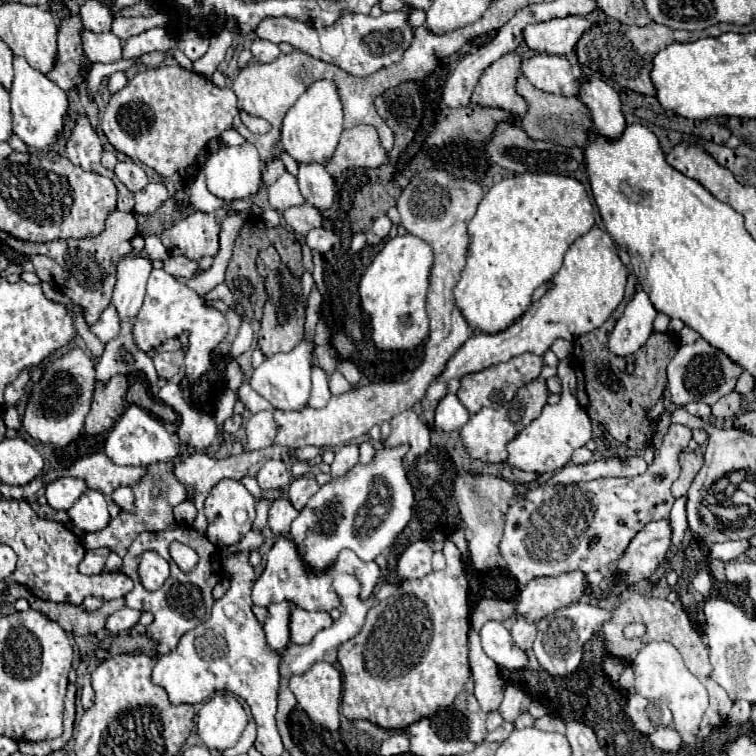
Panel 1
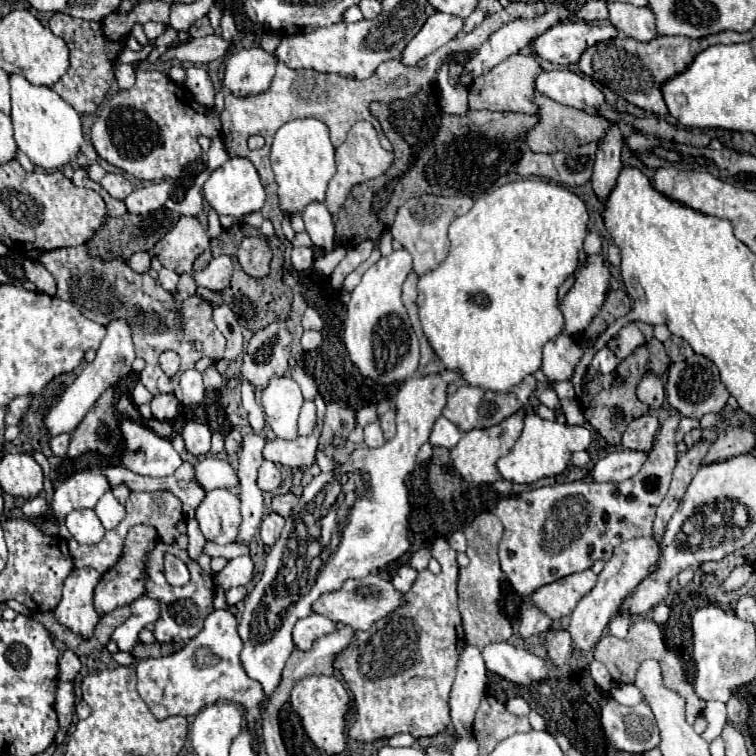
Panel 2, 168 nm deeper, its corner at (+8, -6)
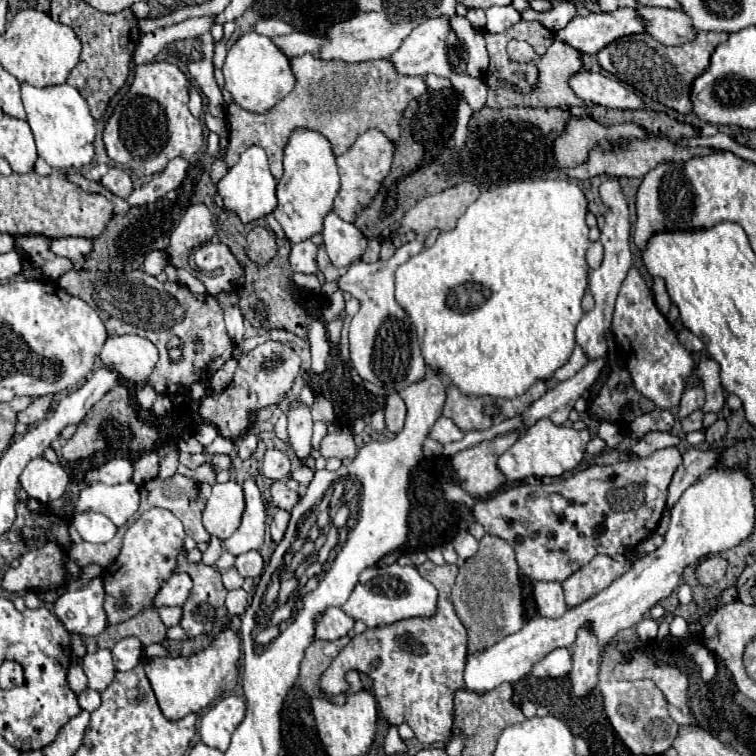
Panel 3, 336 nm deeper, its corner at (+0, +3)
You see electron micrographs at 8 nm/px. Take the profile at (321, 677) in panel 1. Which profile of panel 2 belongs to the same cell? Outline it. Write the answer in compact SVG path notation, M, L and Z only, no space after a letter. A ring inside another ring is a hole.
M309 675L295 683L291 691L291 705L297 711L297 715L303 721L303 729L309 735L309 739L323 749L327 755L337 755L345 749L345 713L347 713L347 703L349 703L349 693L343 687L341 681L335 677L325 677L325 675Z

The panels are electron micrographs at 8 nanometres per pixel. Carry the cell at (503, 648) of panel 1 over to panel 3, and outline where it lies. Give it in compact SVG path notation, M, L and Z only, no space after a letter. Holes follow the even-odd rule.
M559 648L547 654L541 662L537 662L531 674L537 678L559 678L567 676L569 670L571 670L571 654L567 648Z

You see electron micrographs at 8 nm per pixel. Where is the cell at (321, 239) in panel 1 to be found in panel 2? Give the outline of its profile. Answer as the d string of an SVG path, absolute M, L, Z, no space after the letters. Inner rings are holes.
M293 247L291 251L291 263L295 267L295 271L305 271L313 265L315 253L311 247Z

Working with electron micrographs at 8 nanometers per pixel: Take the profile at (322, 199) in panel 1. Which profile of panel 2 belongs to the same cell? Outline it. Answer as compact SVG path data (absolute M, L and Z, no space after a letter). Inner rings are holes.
M309 203L303 211L301 217L305 221L305 229L311 235L313 245L323 247L325 251L333 251L335 249L335 231L333 231L333 221L331 221L331 213L327 211L325 203Z

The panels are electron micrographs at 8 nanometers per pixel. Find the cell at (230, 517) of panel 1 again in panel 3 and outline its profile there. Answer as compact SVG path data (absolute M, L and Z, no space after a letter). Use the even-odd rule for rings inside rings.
M235 480L215 484L203 510L205 530L211 536L217 536L219 540L227 540L239 528L243 508L243 488Z

